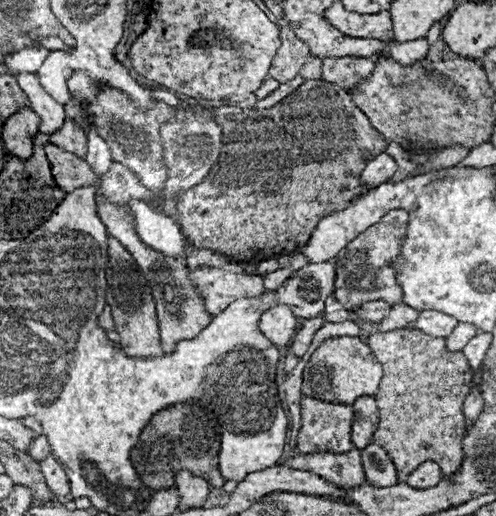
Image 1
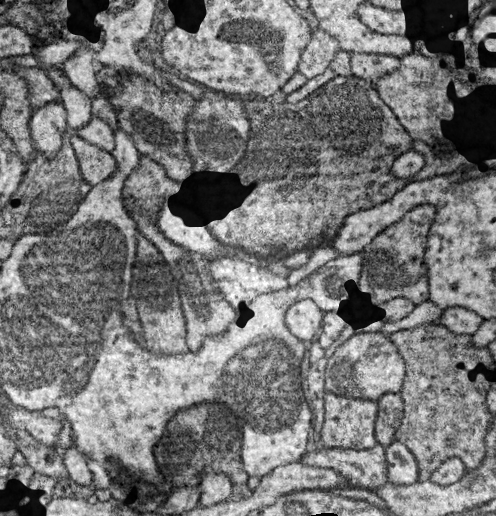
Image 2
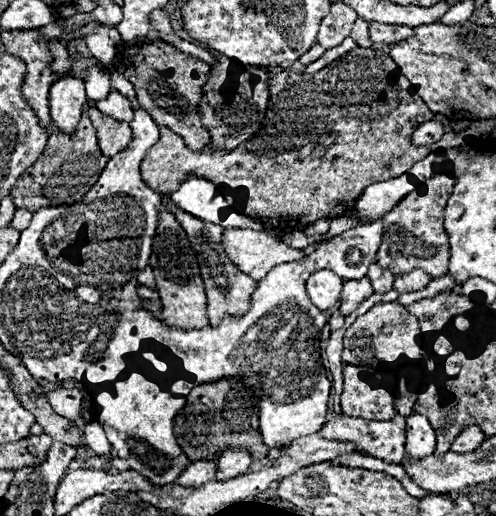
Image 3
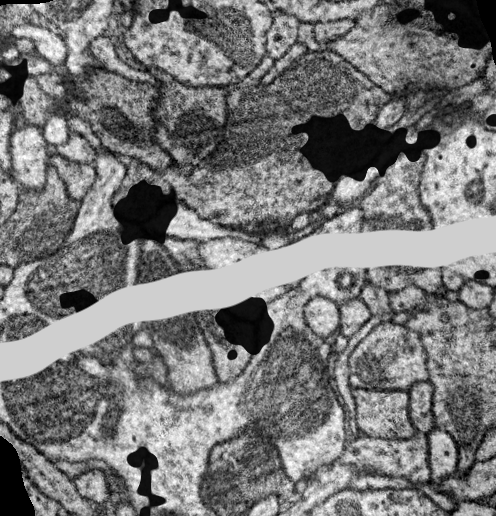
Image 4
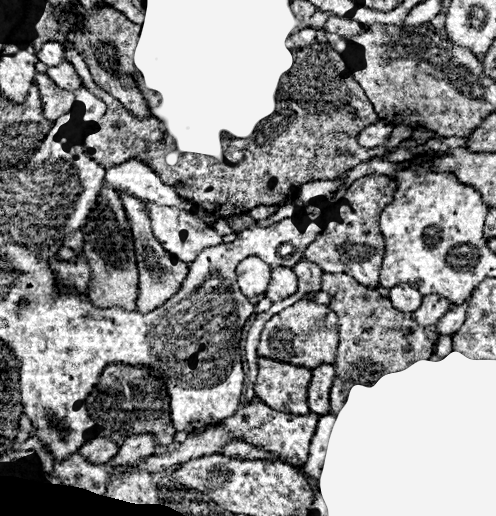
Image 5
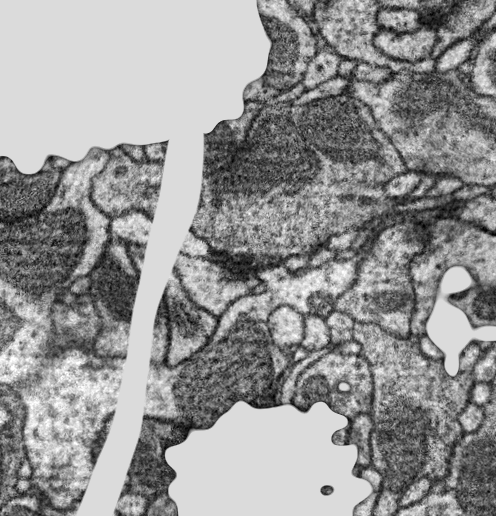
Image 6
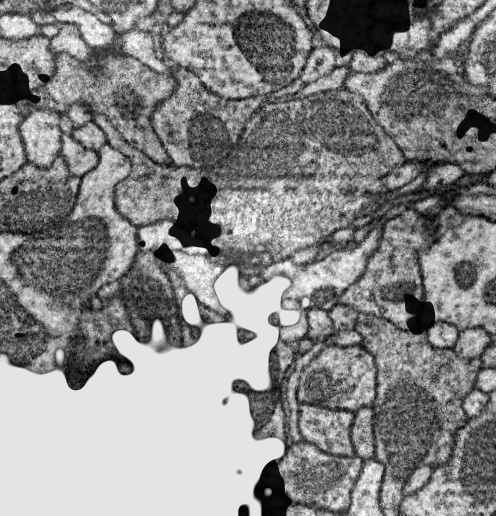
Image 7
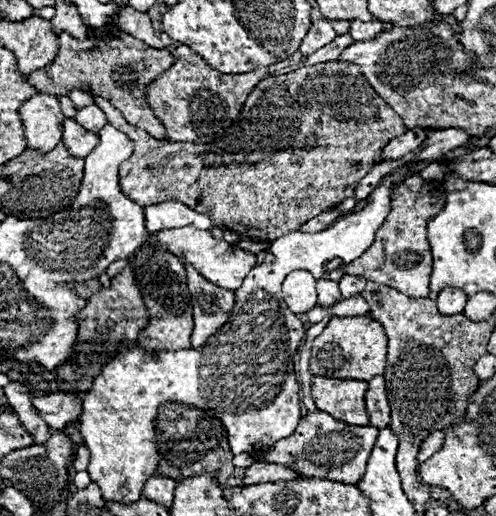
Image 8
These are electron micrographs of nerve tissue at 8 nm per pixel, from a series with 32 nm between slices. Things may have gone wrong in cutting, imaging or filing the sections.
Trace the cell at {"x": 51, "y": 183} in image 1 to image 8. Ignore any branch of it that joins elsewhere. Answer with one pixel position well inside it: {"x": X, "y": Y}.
{"x": 37, "y": 185}

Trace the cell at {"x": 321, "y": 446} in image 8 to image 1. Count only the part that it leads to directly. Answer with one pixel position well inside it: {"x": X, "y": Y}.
{"x": 346, "y": 471}

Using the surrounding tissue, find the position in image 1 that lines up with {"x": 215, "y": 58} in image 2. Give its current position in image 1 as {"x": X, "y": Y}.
{"x": 187, "y": 64}

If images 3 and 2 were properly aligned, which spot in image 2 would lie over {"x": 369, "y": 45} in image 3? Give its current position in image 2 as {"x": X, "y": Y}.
{"x": 351, "y": 75}

